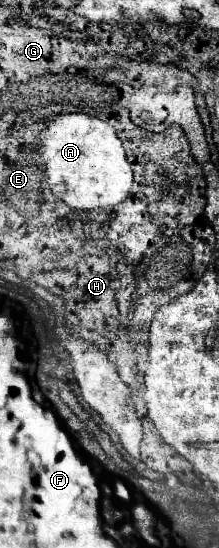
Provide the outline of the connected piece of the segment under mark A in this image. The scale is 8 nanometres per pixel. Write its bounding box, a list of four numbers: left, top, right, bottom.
[35,113,133,209]

